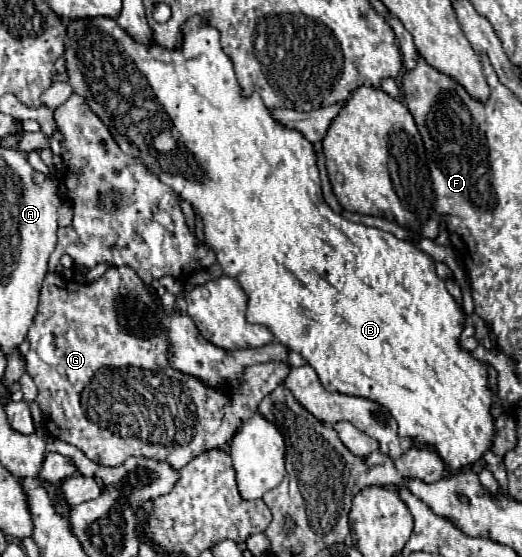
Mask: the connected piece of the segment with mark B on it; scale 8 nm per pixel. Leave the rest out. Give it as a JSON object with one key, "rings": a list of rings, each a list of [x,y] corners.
{"rings":[[[193,16],[185,24],[185,36],[183,36],[181,50],[165,50],[157,44],[151,44],[149,48],[143,44],[137,44],[111,18],[75,20],[75,22],[67,24],[63,58],[67,60],[69,84],[73,86],[73,90],[77,94],[87,96],[91,110],[107,124],[115,142],[119,144],[119,148],[133,158],[141,158],[143,164],[151,172],[155,172],[155,176],[161,182],[171,186],[177,196],[191,202],[191,206],[201,214],[203,226],[205,226],[207,246],[211,246],[215,250],[217,262],[221,264],[223,272],[231,278],[237,278],[237,282],[243,286],[243,290],[249,296],[247,322],[267,326],[283,346],[299,352],[309,362],[309,366],[317,372],[325,390],[361,396],[361,398],[369,398],[373,402],[379,402],[397,420],[399,436],[415,438],[419,444],[431,446],[439,454],[439,458],[443,458],[443,462],[447,464],[447,468],[451,472],[459,472],[463,468],[473,466],[475,462],[479,462],[485,456],[485,452],[489,452],[493,448],[493,440],[497,436],[497,430],[495,430],[495,416],[491,414],[493,392],[489,388],[489,370],[487,370],[487,364],[473,358],[473,354],[469,350],[463,350],[459,344],[463,328],[471,326],[473,318],[469,314],[465,316],[463,308],[447,292],[445,280],[437,276],[435,262],[429,254],[419,250],[413,242],[397,240],[391,232],[351,222],[351,220],[343,218],[341,214],[335,214],[327,206],[327,202],[323,200],[323,194],[321,194],[313,144],[307,142],[299,132],[283,128],[281,124],[277,124],[271,118],[269,108],[265,108],[265,104],[261,102],[259,94],[253,94],[249,98],[241,96],[241,88],[235,80],[233,64],[231,64],[229,56],[221,50],[219,32],[215,28],[203,24],[197,16]]]}

